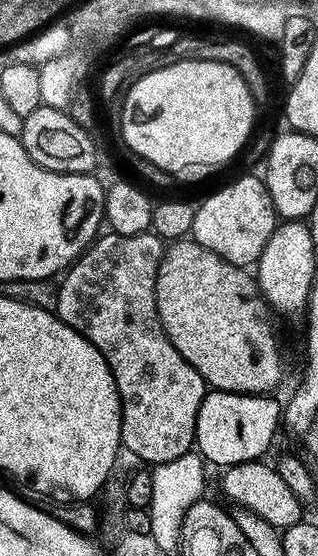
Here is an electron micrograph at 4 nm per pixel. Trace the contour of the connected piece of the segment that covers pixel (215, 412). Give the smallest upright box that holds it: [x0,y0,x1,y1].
[195,391,282,467]

